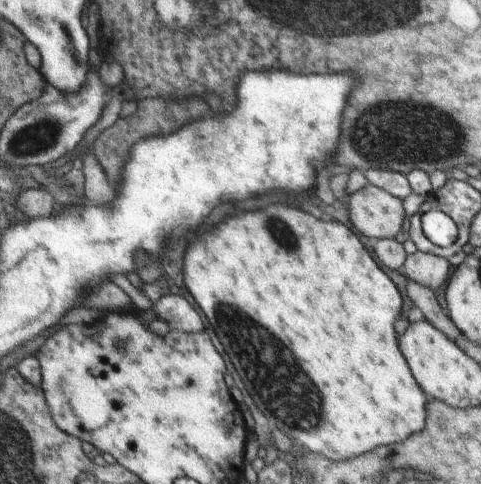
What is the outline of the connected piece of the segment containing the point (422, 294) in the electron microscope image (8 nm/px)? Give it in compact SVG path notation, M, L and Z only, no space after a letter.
M407 279L406 287L407 296L412 300L413 305L422 310L425 319L436 329L445 333L452 341L455 341L456 337L462 334L442 310L433 290L410 279Z

